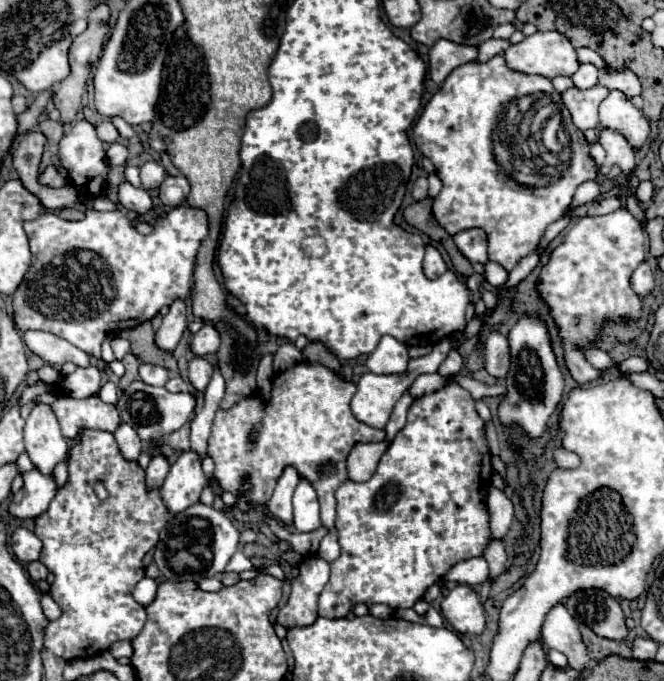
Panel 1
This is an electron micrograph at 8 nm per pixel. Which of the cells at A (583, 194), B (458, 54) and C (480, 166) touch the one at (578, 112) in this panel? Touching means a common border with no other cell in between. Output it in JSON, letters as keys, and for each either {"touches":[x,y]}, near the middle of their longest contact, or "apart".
{"A":"apart","B":"apart","C":{"touches":[570,114]}}

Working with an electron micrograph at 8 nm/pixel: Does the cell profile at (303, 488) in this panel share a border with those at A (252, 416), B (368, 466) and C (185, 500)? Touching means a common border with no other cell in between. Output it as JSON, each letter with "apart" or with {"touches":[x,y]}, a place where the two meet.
{"A":{"touches":[317,497]},"B":"apart","C":"apart"}

